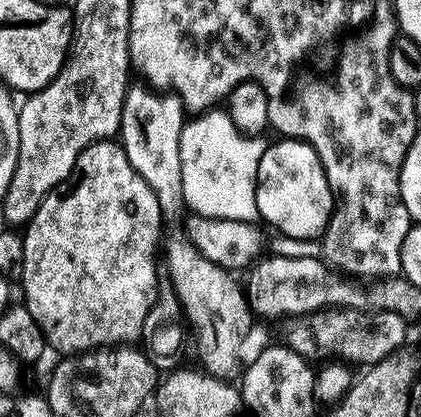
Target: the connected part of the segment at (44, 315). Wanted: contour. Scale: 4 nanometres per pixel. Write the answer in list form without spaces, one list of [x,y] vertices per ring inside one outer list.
[[[100,139],[96,143],[91,143],[86,149],[82,149],[82,153],[78,157],[78,161],[74,165],[74,169],[68,178],[64,182],[59,183],[54,190],[47,195],[42,201],[40,208],[34,213],[34,217],[26,225],[26,230],[23,232],[24,237],[24,278],[22,280],[22,286],[24,286],[24,296],[22,296],[22,302],[24,306],[30,309],[30,317],[34,317],[34,321],[38,321],[38,325],[42,329],[47,346],[52,347],[56,351],[61,351],[61,356],[67,357],[73,353],[79,353],[82,351],[94,351],[98,347],[114,347],[117,345],[132,345],[141,338],[143,333],[143,322],[146,321],[147,314],[150,313],[151,307],[155,303],[156,299],[156,273],[158,270],[158,248],[162,243],[162,235],[160,239],[160,227],[162,228],[162,220],[160,218],[160,210],[158,209],[158,197],[154,197],[154,189],[150,189],[150,185],[146,185],[146,181],[142,181],[140,174],[134,169],[134,165],[130,163],[130,157],[126,155],[123,147],[120,146],[119,142],[113,141],[112,139]]]

